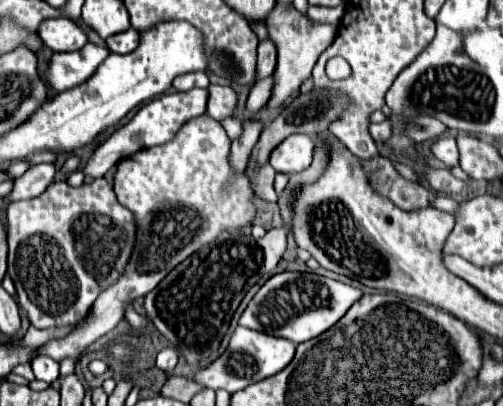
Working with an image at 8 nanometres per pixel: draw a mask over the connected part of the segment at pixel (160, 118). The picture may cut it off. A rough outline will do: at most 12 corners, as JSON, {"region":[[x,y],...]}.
{"region":[[208,90],[162,94],[96,148],[82,172],[104,176],[204,114]]}

